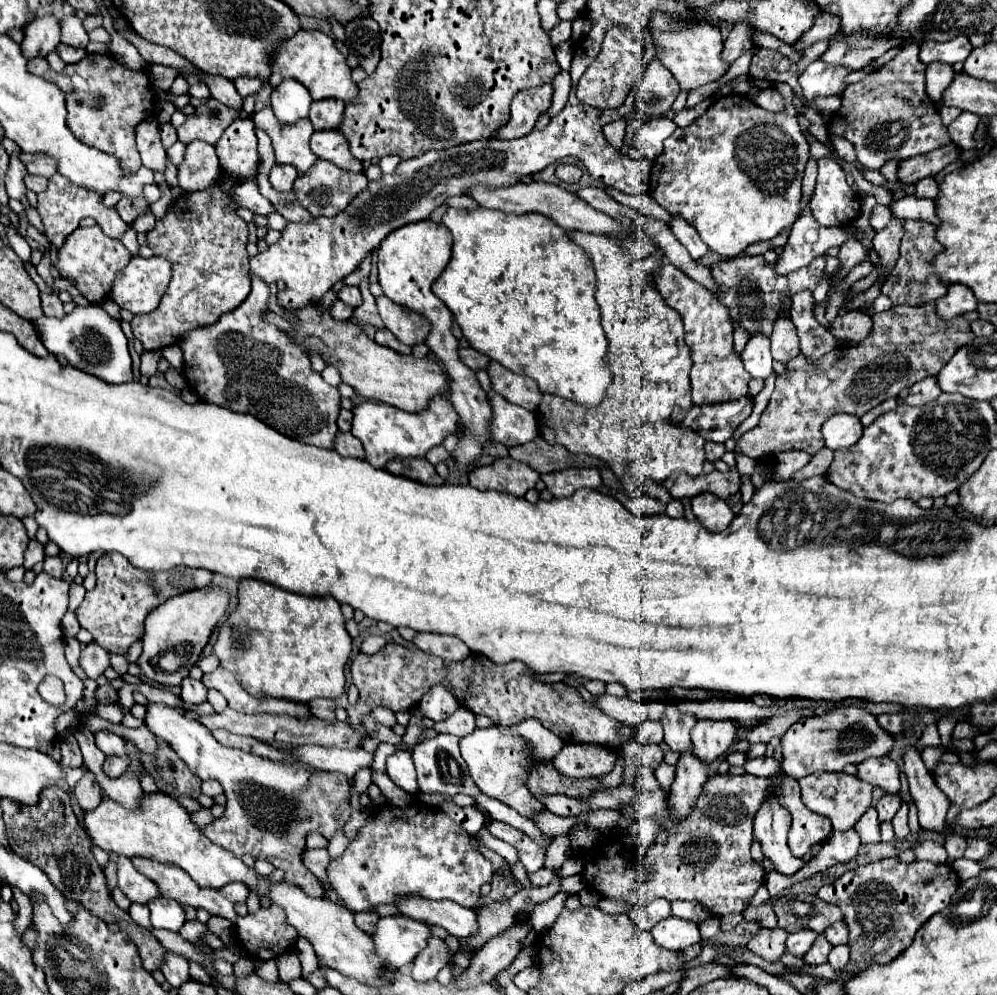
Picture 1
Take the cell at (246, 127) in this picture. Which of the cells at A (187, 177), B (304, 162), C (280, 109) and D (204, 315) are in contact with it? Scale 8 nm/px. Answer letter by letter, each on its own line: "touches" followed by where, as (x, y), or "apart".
A: touches (217, 159)
B: touches (253, 122)
C: apart
D: touches (230, 176)

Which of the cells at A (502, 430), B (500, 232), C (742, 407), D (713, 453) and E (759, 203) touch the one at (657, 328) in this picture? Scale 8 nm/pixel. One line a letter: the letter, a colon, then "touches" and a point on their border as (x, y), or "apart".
A: touches (537, 423)
B: touches (600, 324)
C: touches (681, 425)
D: touches (704, 449)
E: apart

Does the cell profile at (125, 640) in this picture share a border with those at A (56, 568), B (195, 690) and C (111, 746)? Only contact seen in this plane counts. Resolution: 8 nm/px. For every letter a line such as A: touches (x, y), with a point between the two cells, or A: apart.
A: apart
B: apart
C: apart

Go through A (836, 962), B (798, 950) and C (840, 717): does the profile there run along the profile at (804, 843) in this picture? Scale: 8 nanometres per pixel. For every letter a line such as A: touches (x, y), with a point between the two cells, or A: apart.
A: apart
B: apart
C: touches (792, 777)

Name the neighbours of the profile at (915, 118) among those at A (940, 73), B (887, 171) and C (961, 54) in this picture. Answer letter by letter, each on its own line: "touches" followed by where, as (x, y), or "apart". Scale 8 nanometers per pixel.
A: touches (925, 84)
B: touches (889, 160)
C: touches (919, 56)

